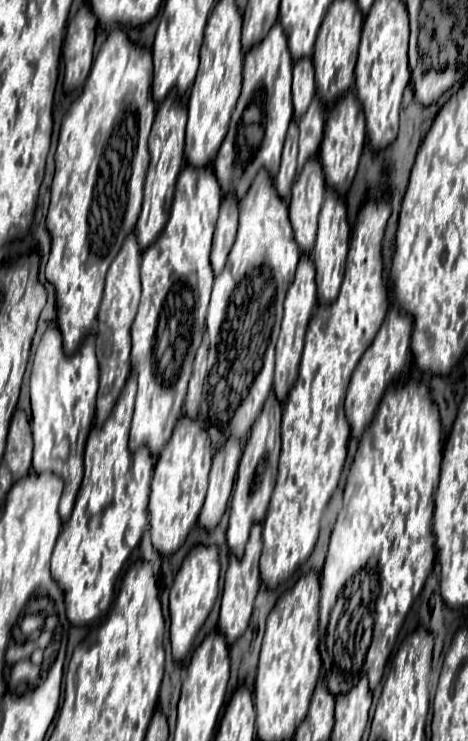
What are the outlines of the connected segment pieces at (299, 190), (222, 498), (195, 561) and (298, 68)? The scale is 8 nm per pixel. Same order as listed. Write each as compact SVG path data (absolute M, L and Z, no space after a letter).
M311 159L299 179L293 185L289 201L289 219L293 225L295 241L303 253L311 253L315 247L317 219L325 199L325 179L317 159Z
M229 437L227 445L219 449L219 453L213 457L213 467L209 475L209 491L199 515L199 525L207 531L219 525L227 509L239 459L241 459L241 443L235 437Z
M195 547L191 553L185 557L175 583L171 587L171 597L169 597L169 613L171 613L171 645L173 645L173 659L177 663L183 663L191 651L193 651L193 641L207 621L215 599L219 593L219 557L217 557L217 547Z
M301 59L293 67L293 107L295 119L299 121L315 97L315 75L313 61Z

